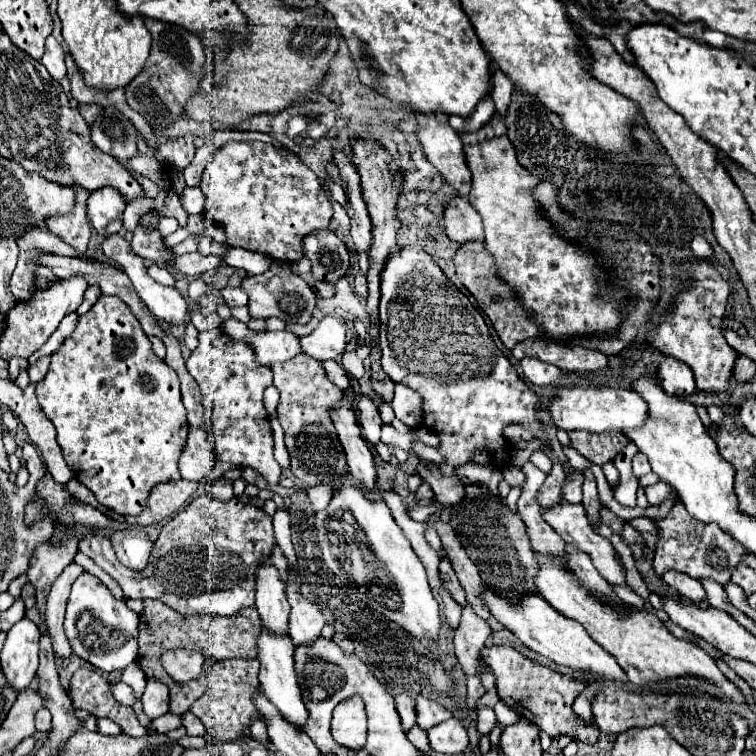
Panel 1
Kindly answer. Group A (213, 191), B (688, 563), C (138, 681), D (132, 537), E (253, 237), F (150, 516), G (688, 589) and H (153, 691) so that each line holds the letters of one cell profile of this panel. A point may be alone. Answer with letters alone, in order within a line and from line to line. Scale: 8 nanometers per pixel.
A E
B
C
D
F
G
H

